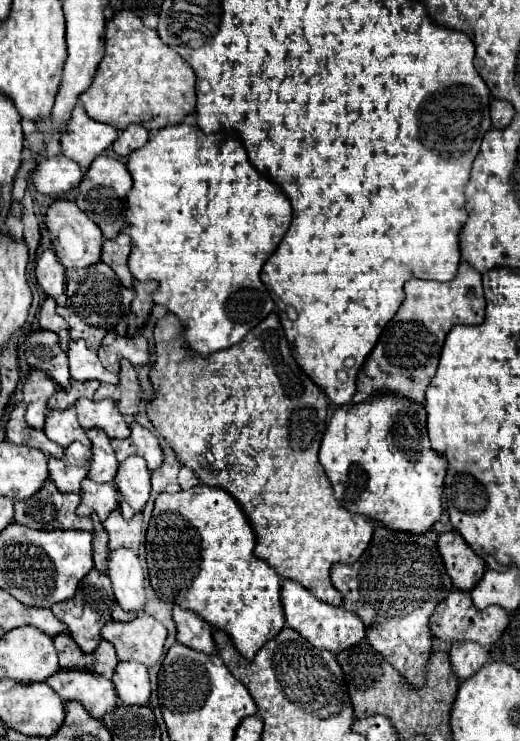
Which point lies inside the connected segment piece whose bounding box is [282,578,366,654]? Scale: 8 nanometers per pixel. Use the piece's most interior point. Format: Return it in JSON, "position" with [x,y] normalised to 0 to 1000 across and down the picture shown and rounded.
{"position":[627,846]}

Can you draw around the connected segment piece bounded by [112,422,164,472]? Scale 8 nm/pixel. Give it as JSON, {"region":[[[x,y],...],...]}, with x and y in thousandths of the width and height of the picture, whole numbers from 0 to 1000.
{"region":[[[250,570],[250,583],[242,594],[215,594],[227,623],[238,623],[246,615],[273,615],[285,623],[285,634],[296,637],[315,623],[315,610],[300,588],[265,570]]]}

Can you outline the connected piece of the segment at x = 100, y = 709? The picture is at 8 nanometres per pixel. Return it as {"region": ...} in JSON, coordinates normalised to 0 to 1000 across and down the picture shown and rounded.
{"region":[[[112,904],[88,923],[127,947],[154,947],[185,972],[212,964],[227,950],[215,918],[162,904]]]}

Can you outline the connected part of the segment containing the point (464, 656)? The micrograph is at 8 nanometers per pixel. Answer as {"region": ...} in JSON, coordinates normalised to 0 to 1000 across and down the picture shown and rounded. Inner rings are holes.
{"region":[[[873,866],[865,874],[865,893],[869,904],[885,918],[915,910],[938,891],[938,874],[923,872],[919,866]]]}

